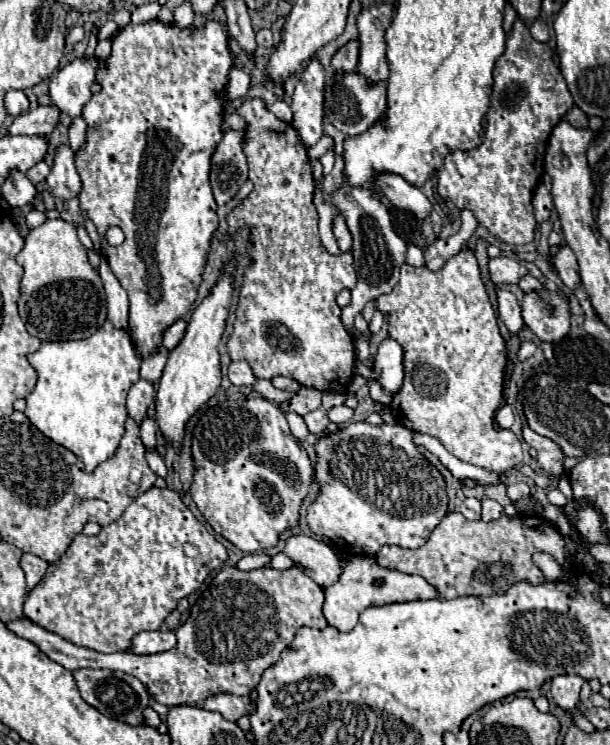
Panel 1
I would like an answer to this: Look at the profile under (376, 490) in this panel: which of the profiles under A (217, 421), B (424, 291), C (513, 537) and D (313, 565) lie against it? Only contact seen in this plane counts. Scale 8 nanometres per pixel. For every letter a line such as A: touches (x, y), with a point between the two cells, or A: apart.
A: touches (314, 474)
B: touches (404, 425)
C: touches (416, 547)
D: touches (330, 544)

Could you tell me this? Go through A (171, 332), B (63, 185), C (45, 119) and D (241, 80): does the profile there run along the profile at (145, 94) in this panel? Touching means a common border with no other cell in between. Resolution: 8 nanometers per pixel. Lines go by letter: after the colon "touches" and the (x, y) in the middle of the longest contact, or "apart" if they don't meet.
A: touches (167, 327)
B: touches (77, 173)
C: apart
D: touches (227, 84)

